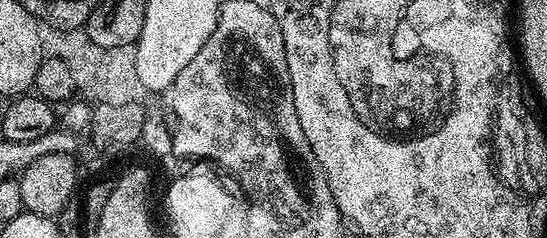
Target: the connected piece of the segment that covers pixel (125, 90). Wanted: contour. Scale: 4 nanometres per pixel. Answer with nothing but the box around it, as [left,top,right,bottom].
[40,28,137,104]

